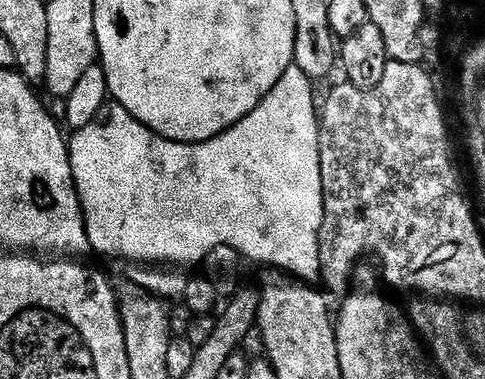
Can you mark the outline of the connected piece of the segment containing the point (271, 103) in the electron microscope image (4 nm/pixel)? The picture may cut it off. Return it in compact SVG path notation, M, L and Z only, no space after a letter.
M294 63L246 119L214 139L199 143L168 141L130 116L121 105L109 104L103 119L75 130L68 141L89 250L132 265L129 279L141 285L145 294L160 299L183 294L190 276L188 268L199 266L207 253L223 245L234 247L241 258L249 257L301 282L319 282L324 196L318 151L318 97L316 101L312 89L314 83Z

